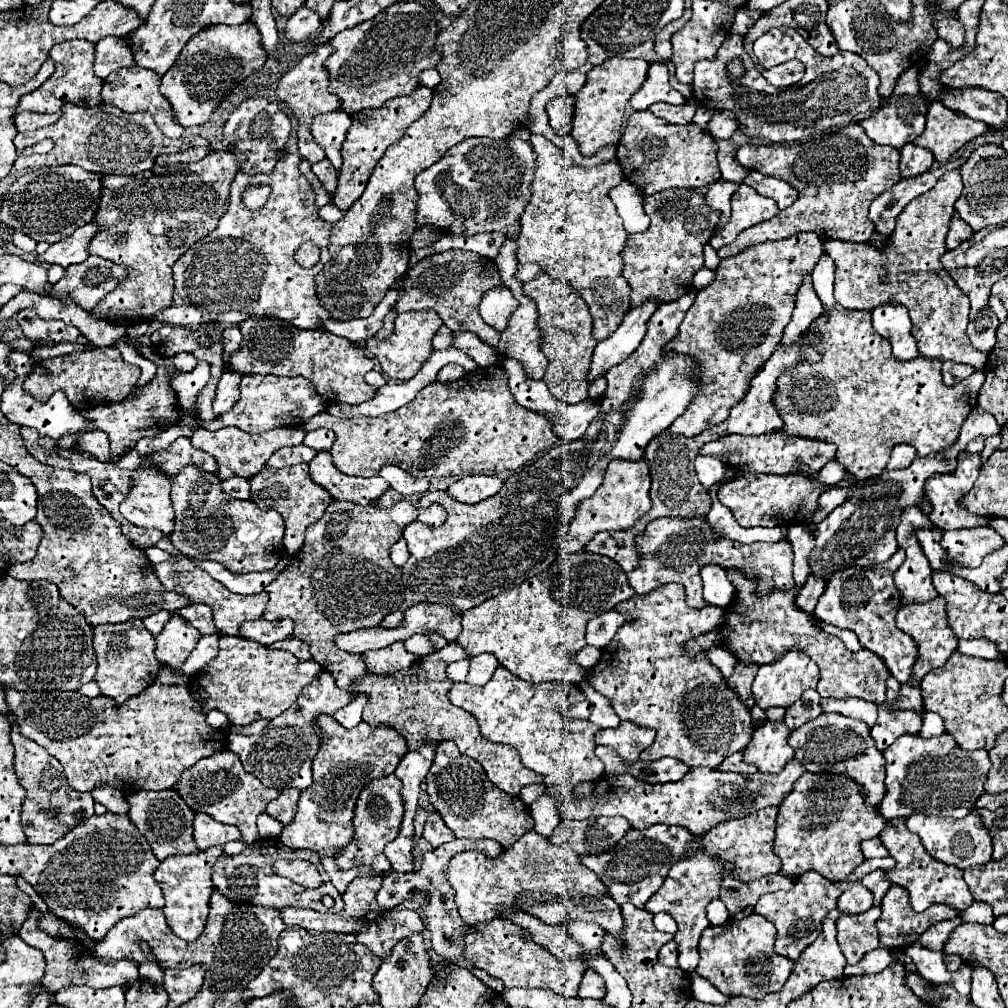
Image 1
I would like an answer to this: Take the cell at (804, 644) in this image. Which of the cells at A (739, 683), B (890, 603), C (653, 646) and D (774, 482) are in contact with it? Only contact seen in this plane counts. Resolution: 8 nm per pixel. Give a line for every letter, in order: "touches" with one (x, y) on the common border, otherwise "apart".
A: touches (748, 664)
B: touches (879, 657)
C: touches (721, 619)
D: touches (797, 523)

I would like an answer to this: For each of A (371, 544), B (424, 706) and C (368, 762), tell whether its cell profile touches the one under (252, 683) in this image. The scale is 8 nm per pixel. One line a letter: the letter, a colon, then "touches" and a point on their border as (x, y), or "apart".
A: touches (318, 662)
B: apart
C: apart

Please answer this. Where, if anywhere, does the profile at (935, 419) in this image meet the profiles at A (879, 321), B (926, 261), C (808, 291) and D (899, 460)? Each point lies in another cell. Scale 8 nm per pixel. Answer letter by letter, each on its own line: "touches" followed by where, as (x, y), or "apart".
A: touches (889, 342)
B: touches (853, 309)
C: touches (816, 319)
D: touches (896, 445)

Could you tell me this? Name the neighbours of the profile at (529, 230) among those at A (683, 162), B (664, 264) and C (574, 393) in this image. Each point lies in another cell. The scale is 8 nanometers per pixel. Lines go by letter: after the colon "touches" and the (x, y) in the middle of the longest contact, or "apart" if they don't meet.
A: touches (621, 168)
B: touches (623, 274)
C: touches (579, 295)

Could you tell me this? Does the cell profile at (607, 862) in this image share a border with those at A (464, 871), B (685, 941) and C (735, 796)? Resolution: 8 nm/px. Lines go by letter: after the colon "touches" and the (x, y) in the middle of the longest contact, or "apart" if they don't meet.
A: touches (600, 880)
B: touches (661, 884)
C: touches (667, 825)

